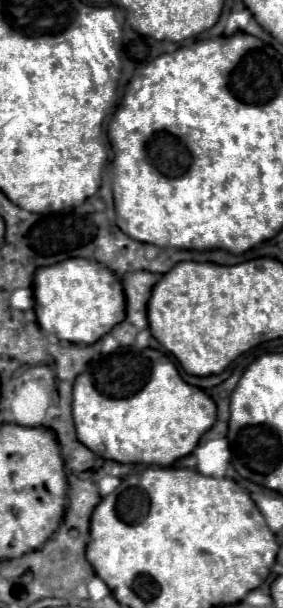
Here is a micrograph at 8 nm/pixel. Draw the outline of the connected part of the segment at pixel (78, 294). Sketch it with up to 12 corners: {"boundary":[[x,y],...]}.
{"boundary":[[82,257],[36,269],[38,325],[92,345],[126,307],[118,277]]}

